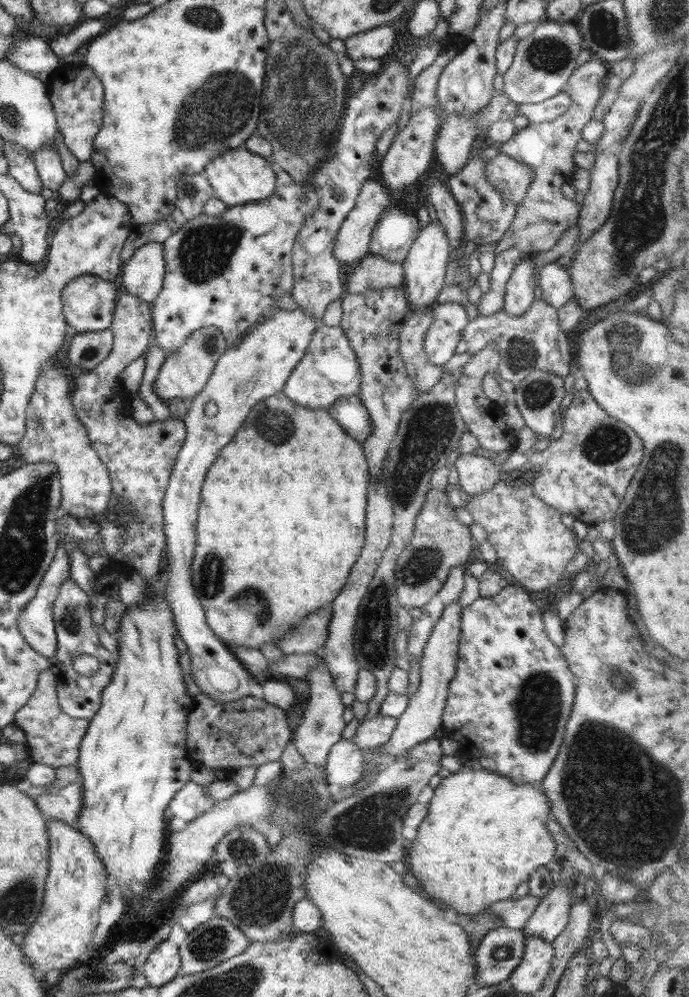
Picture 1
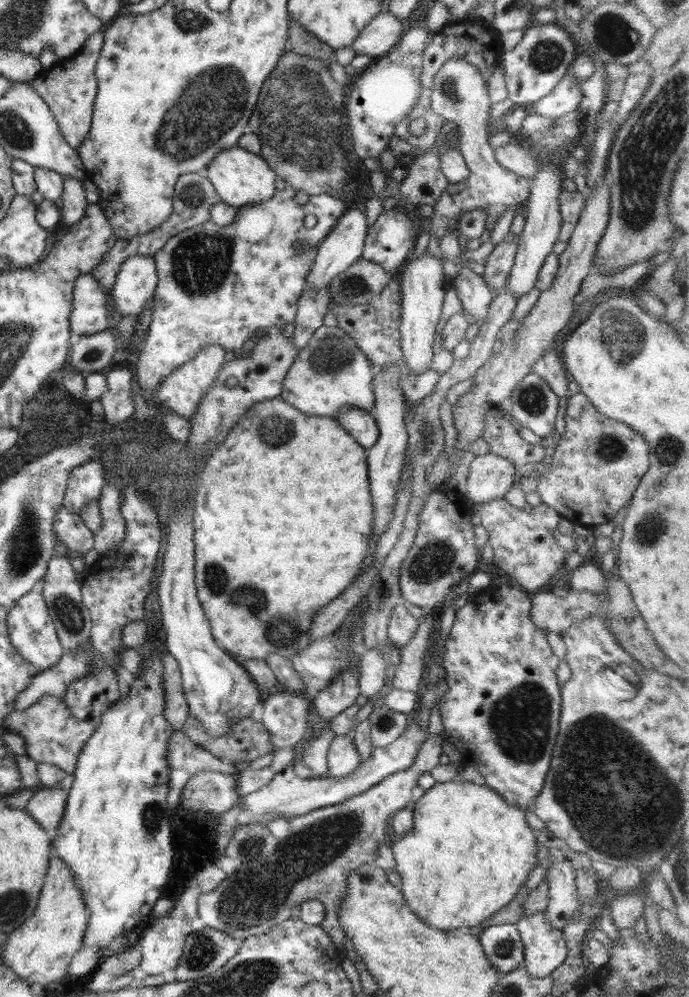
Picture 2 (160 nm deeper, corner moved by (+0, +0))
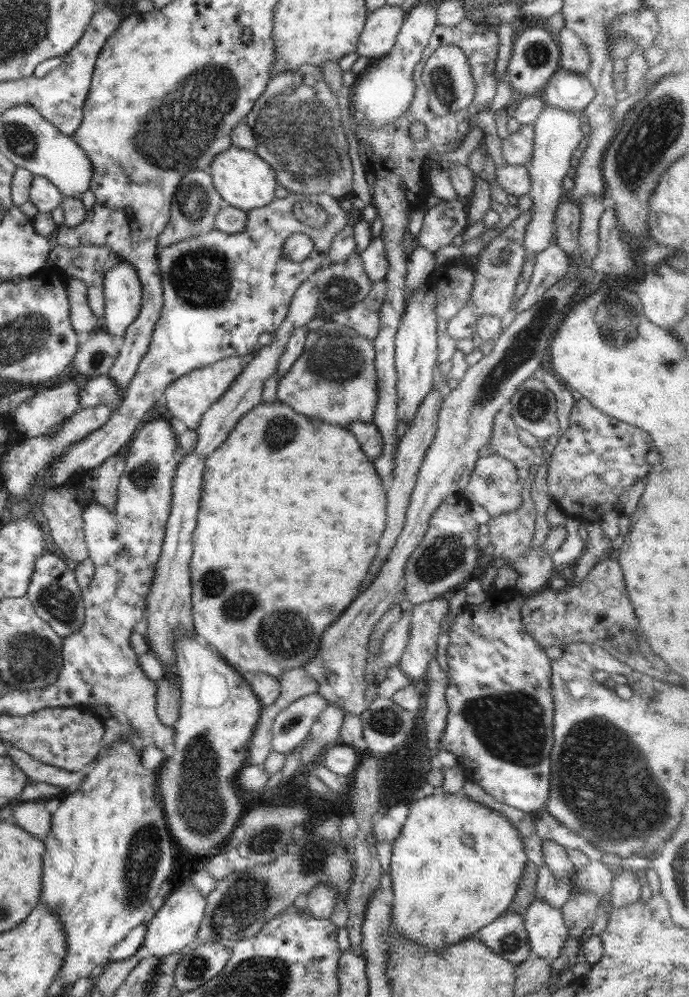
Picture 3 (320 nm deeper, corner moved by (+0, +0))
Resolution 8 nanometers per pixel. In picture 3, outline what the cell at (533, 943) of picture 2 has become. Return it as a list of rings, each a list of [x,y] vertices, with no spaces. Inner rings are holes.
[[[535,898],[522,920],[529,936],[532,956],[547,961],[556,960],[561,955],[569,933],[561,911],[545,900]]]

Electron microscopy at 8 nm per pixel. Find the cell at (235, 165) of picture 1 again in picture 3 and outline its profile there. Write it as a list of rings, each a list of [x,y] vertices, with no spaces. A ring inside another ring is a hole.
[[[231,145],[217,154],[210,166],[213,186],[223,201],[242,211],[250,211],[266,206],[275,200],[275,191],[280,183],[276,181],[274,170],[255,152]]]

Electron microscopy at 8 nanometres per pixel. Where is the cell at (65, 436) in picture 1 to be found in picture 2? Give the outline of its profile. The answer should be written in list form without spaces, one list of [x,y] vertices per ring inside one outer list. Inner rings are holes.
[[[91,458],[72,470],[69,476],[68,489],[65,491],[63,505],[74,514],[79,514],[83,506],[99,500],[102,487],[106,484],[102,463],[100,460]]]

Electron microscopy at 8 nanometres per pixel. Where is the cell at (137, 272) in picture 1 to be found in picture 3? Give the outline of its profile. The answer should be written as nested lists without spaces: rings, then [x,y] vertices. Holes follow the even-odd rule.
[[[120,262],[112,267],[103,280],[105,315],[99,330],[106,331],[119,342],[126,334],[126,329],[136,320],[142,303],[142,283],[137,270],[129,262]]]

